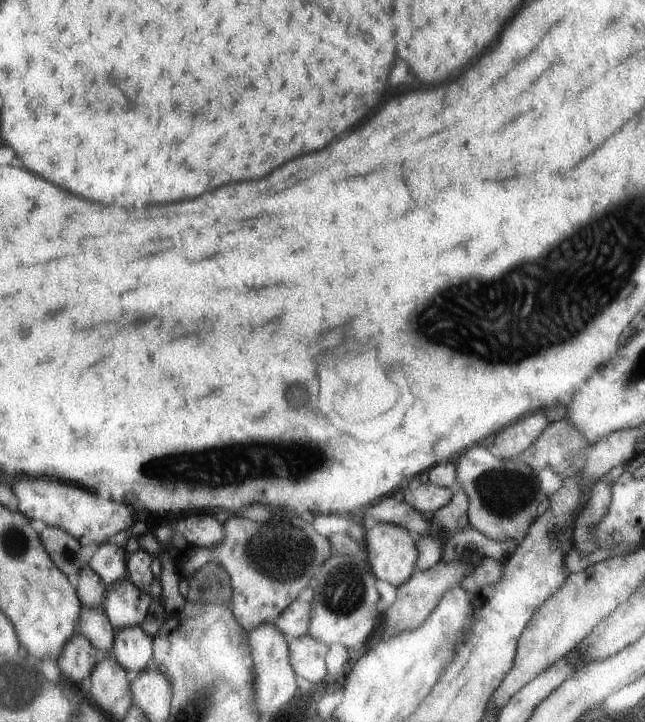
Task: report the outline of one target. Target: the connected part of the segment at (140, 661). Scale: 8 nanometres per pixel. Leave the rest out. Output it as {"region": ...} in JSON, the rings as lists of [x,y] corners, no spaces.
{"region":[[[141,626],[121,630],[117,634],[113,658],[135,678],[151,668],[155,658],[155,638],[145,634]]]}

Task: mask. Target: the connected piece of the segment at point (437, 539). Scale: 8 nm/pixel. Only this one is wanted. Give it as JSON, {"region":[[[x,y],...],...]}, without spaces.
{"region":[[[455,486],[455,500],[451,500],[451,504],[447,504],[447,508],[441,508],[435,516],[429,516],[429,520],[431,520],[429,532],[425,534],[411,532],[419,548],[419,564],[417,564],[419,572],[427,572],[435,568],[439,562],[443,562],[447,540],[471,528],[467,494]]]}

